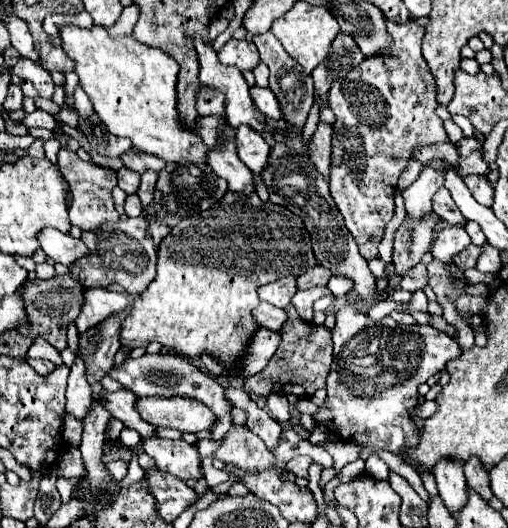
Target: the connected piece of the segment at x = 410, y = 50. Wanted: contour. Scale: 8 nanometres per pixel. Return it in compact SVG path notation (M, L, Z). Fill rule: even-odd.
M387 21L387 33L391 35L391 45L379 55L365 57L355 69L345 77L333 79L327 93L329 107L335 113L333 123L333 141L331 141L331 197L335 199L337 209L341 211L349 233L355 237L359 251L365 259L379 259L379 243L385 233L385 225L395 215L393 195L397 191L397 179L411 159L411 151L417 145L445 143L447 135L443 121L435 115L435 79L421 55L425 27L407 21L403 25Z

